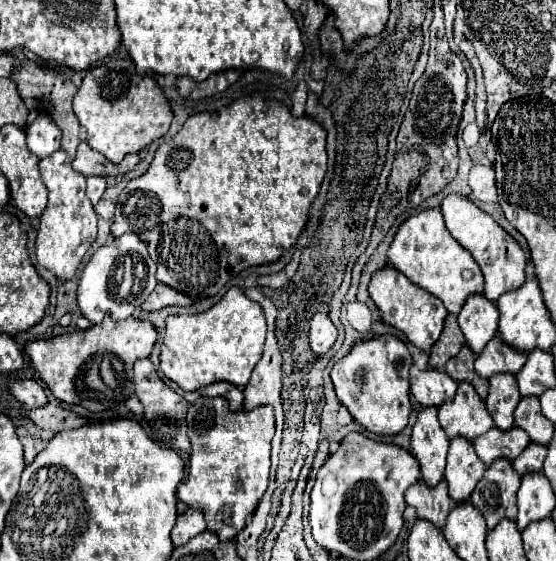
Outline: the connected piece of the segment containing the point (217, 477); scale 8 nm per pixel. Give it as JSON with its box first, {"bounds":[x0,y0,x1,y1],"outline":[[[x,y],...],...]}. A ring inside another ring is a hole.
{"bounds":[178,397,274,541],"outline":[[[200,397],[188,407],[188,439],[190,439],[190,471],[178,487],[178,499],[188,507],[200,509],[206,517],[208,529],[212,529],[222,541],[234,539],[244,529],[246,517],[258,507],[270,477],[270,443],[274,437],[274,411],[272,407],[254,407],[252,411],[228,411],[222,397]]]}

